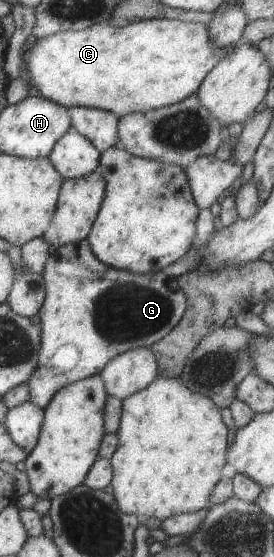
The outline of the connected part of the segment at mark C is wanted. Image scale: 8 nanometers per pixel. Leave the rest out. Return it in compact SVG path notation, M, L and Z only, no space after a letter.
M144 19L125 25L124 27L115 27L108 24L107 21L83 28L82 30L67 30L57 32L56 34L49 34L46 38L31 39L24 49L25 62L27 63L27 70L29 71L30 85L34 86L40 97L45 98L54 104L62 105L65 108L87 107L89 109L100 109L106 112L115 114L118 118L126 116L130 113L141 113L149 110L169 106L171 104L181 102L185 98L197 93L199 84L207 75L207 72L227 54L227 47L217 48L211 40L209 40L209 32L207 26L201 22L181 22L176 19Z

